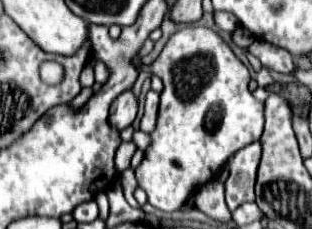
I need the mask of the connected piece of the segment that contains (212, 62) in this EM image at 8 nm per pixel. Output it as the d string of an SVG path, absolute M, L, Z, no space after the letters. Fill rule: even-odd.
M184 25L178 29L150 65L150 71L162 79L164 89L160 93L158 123L150 133L152 143L148 145L142 163L136 167L136 179L148 195L148 203L170 213L182 209L196 189L218 179L220 171L238 149L260 139L264 129L264 105L254 99L248 89L250 73L246 65L232 53L226 41L208 27Z

